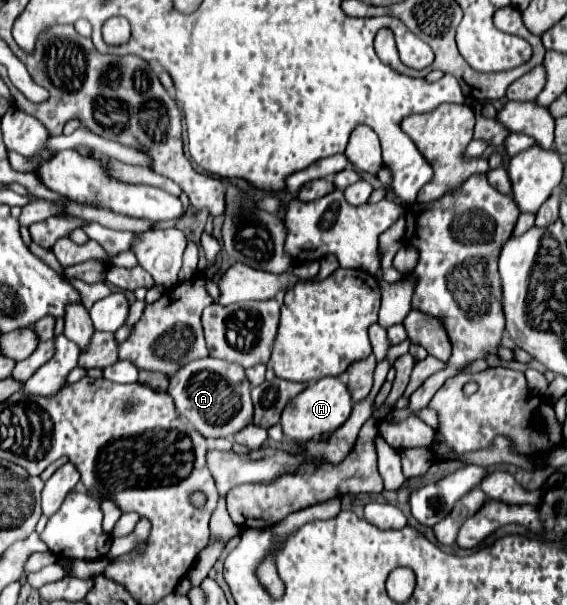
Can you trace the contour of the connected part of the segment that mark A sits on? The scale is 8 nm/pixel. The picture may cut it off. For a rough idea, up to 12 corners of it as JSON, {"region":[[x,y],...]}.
{"region":[[194,359],[168,375],[178,415],[206,439],[252,421],[236,363]]}

